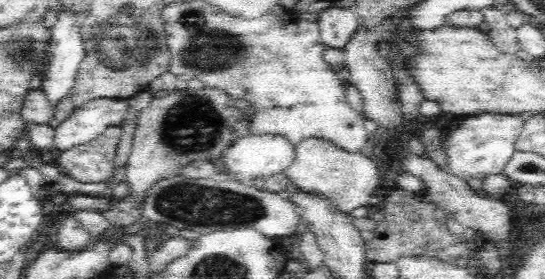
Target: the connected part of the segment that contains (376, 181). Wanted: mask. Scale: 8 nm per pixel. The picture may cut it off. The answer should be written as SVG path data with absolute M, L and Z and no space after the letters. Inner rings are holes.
M308 138L295 147L295 158L283 172L288 184L305 196L322 197L341 214L350 214L356 208L369 207L372 194L380 187L380 171L371 157L350 154L332 145L332 142Z

